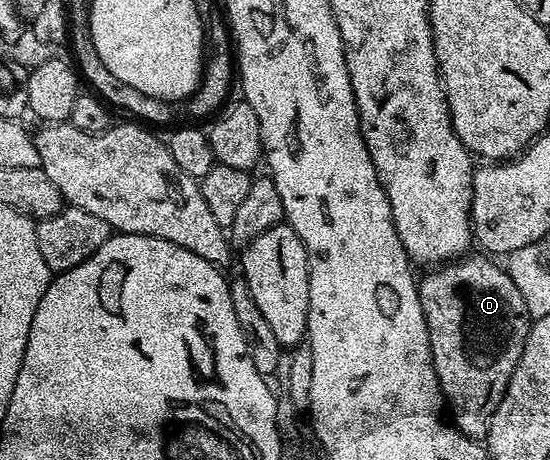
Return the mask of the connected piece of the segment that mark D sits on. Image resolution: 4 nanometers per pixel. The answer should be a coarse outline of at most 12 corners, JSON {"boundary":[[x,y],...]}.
{"boundary":[[500,263],[417,293],[452,423],[481,440],[531,317]]}

